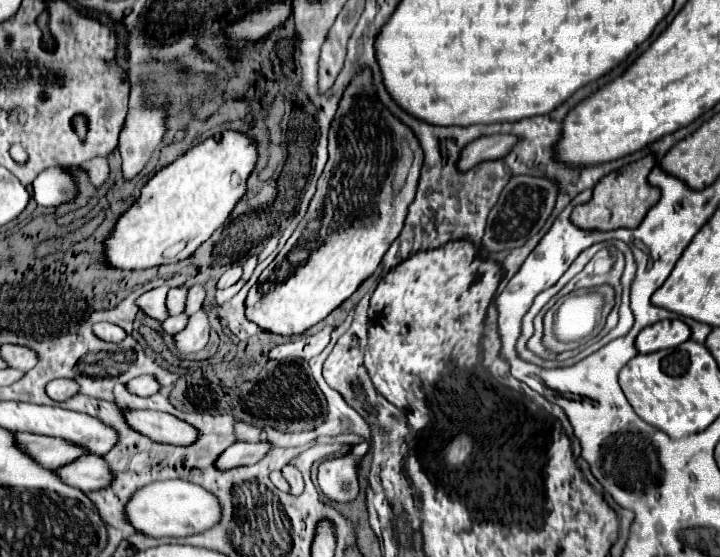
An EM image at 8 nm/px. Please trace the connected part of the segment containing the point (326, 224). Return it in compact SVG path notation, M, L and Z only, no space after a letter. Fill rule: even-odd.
M370 72L356 74L344 92L332 120L328 152L330 158L318 180L308 214L292 232L282 252L262 270L244 302L246 318L270 334L304 334L350 298L376 272L382 256L400 234L408 204L412 204L416 194L424 154L412 130L380 104ZM402 140L408 142L414 162L404 188L394 196L392 178L402 158ZM310 220L316 220L316 234L310 230Z

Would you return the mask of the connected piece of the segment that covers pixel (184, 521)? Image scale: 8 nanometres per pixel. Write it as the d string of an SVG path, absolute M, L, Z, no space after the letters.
M164 480L136 490L126 502L124 516L132 528L144 536L180 538L212 528L216 520L220 520L220 504L216 504L216 498L210 492L198 488L198 484L186 484L184 480Z

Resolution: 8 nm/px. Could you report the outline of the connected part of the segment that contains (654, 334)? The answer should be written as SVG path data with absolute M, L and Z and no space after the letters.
M662 320L648 328L644 328L636 340L634 346L640 354L658 352L664 348L674 348L690 338L690 328L682 320Z

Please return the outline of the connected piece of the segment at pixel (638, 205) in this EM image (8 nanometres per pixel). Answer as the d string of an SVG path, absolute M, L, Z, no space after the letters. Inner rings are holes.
M644 156L642 160L628 164L616 172L610 172L594 186L592 200L580 204L572 210L570 222L584 230L616 230L616 228L638 228L648 210L658 202L660 190L648 184L648 172L654 168L654 156Z

